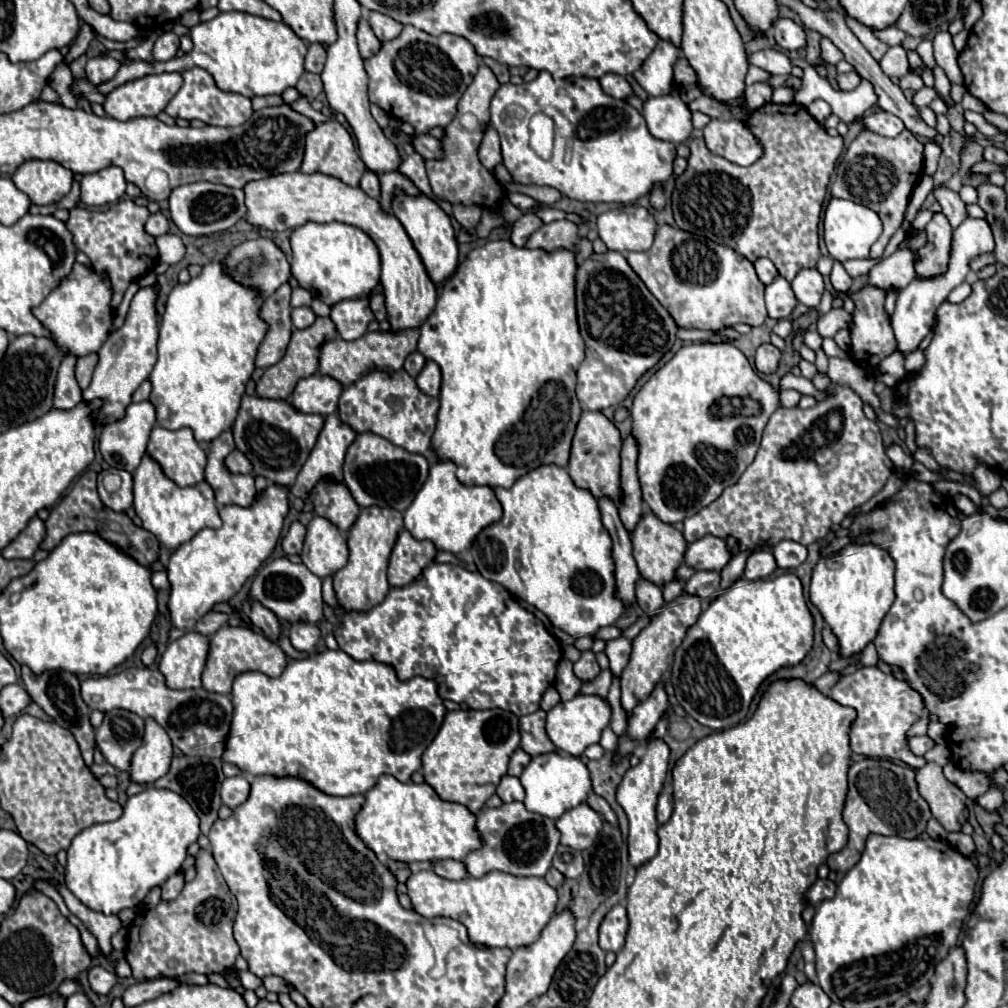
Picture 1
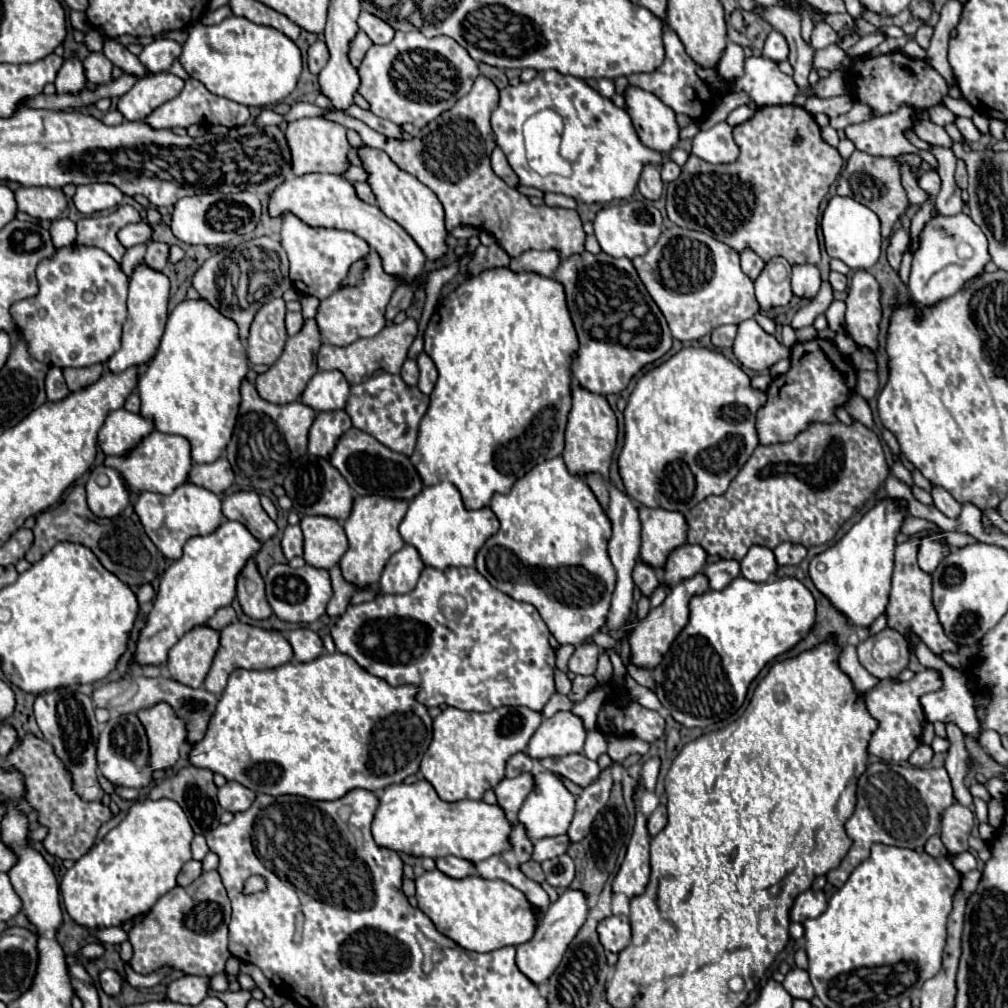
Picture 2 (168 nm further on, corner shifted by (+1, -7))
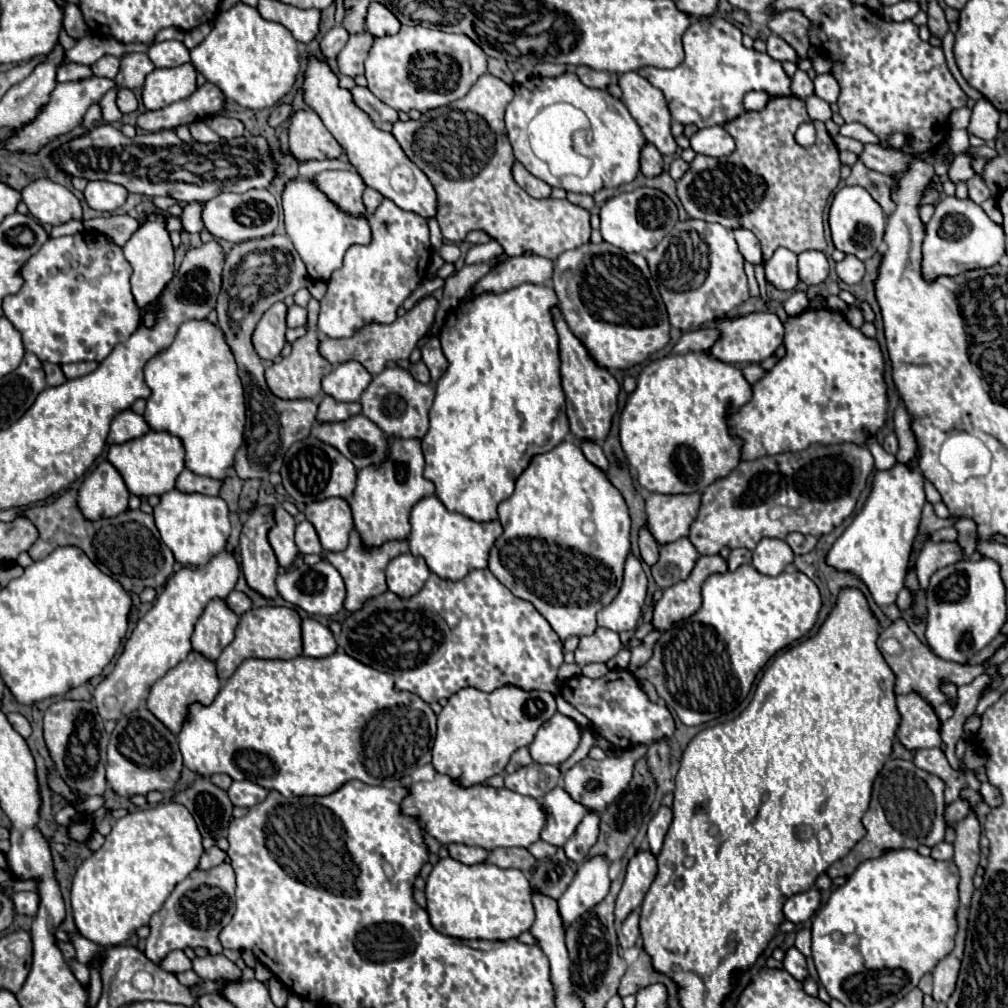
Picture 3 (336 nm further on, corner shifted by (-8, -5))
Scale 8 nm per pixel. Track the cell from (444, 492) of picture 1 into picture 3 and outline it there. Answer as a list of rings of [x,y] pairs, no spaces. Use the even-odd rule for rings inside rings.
[[[436,495],[424,497],[412,507],[410,525],[412,525],[408,537],[410,553],[424,557],[432,573],[452,581],[462,579],[472,569],[484,569],[488,565],[488,551],[492,543],[504,531],[500,521],[478,523],[470,517],[464,517],[462,513],[450,513]]]

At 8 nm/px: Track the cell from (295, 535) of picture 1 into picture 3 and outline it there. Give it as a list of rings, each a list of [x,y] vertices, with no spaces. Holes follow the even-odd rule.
[[[302,521],[296,525],[296,545],[298,545],[298,551],[302,555],[308,555],[308,553],[320,555],[322,553],[318,533],[310,521]]]

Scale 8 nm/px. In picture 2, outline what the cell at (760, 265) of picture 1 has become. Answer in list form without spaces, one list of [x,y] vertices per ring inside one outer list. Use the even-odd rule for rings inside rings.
[[[751,249],[739,251],[739,259],[741,259],[741,269],[743,269],[743,273],[749,279],[755,279],[761,273],[763,265],[765,265],[765,261],[755,251],[751,251]]]

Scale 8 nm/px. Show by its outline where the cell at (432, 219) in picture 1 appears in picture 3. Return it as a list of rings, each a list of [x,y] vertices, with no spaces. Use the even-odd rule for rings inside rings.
[[[310,57],[308,71],[306,71],[304,101],[320,115],[328,131],[344,147],[350,163],[356,167],[358,175],[364,179],[368,187],[380,191],[386,199],[396,203],[402,211],[416,213],[426,221],[436,217],[438,197],[428,177],[406,157],[406,153],[402,151],[398,141],[392,137],[392,133],[380,131],[372,123],[372,119],[354,105],[352,95],[346,89],[338,87],[338,77],[330,71],[330,67],[324,61],[318,61],[314,57]]]

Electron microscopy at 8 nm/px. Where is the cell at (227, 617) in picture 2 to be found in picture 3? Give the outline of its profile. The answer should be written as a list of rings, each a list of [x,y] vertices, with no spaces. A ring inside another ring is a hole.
[[[232,591],[232,593],[228,595],[226,603],[228,603],[228,607],[230,607],[238,617],[244,615],[246,611],[250,611],[250,607],[252,607],[250,599],[248,599],[244,593],[240,593],[240,591]]]

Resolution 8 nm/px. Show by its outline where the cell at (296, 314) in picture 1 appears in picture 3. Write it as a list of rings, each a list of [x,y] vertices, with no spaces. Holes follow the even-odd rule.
[[[292,305],[288,309],[288,327],[302,327],[306,325],[306,309]]]

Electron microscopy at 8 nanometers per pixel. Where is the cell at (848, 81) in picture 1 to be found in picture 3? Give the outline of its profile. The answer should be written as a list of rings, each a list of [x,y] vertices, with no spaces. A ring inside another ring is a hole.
[[[818,75],[816,79],[814,79],[814,93],[820,97],[820,99],[824,99],[824,101],[828,101],[828,103],[836,103],[836,99],[838,99],[838,95],[840,95],[840,83],[834,79],[834,75]]]

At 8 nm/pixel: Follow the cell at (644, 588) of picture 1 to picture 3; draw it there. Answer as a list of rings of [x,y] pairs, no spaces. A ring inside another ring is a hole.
[[[646,527],[640,531],[640,541],[638,541],[638,545],[640,545],[642,561],[644,561],[648,567],[656,565],[656,561],[658,561],[658,543],[656,543],[656,539],[650,535],[650,531],[648,531]]]

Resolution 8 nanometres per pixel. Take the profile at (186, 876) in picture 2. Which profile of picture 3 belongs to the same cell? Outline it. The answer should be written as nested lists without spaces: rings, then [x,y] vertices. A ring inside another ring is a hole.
[[[212,847],[212,849],[204,851],[204,855],[200,857],[200,865],[198,865],[198,869],[208,871],[208,869],[212,869],[212,867],[220,865],[220,863],[224,861],[224,857],[226,857],[226,853],[224,853],[224,851],[220,851],[218,847]]]

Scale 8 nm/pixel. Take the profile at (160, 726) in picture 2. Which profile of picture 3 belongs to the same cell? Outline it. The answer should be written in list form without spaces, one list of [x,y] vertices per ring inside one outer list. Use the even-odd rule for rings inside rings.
[[[190,653],[182,663],[178,663],[176,667],[172,667],[162,679],[158,679],[148,695],[148,709],[150,713],[162,721],[174,735],[180,733],[184,721],[188,719],[190,713],[190,705],[200,703],[200,705],[210,705],[216,697],[216,693],[220,691],[220,679],[216,677],[216,669],[214,663],[208,661],[206,657],[200,657],[200,653]]]

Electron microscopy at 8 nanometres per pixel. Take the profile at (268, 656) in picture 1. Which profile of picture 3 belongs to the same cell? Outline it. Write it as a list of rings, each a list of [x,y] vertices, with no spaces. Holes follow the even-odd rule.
[[[262,607],[250,609],[240,617],[236,627],[234,641],[222,651],[216,661],[216,671],[220,681],[226,681],[244,659],[284,659],[290,661],[302,655],[302,637],[300,637],[300,617],[294,609],[288,607]]]

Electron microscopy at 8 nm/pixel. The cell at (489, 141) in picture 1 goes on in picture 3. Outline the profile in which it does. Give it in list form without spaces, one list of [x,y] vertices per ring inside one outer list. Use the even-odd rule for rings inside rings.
[[[514,161],[512,177],[514,177],[514,181],[516,181],[528,195],[532,195],[532,197],[536,197],[536,199],[548,197],[550,191],[552,191],[550,185],[546,185],[546,183],[540,181],[540,179],[536,179],[534,175],[530,175],[530,173],[524,169],[524,165],[522,165],[520,161]]]

